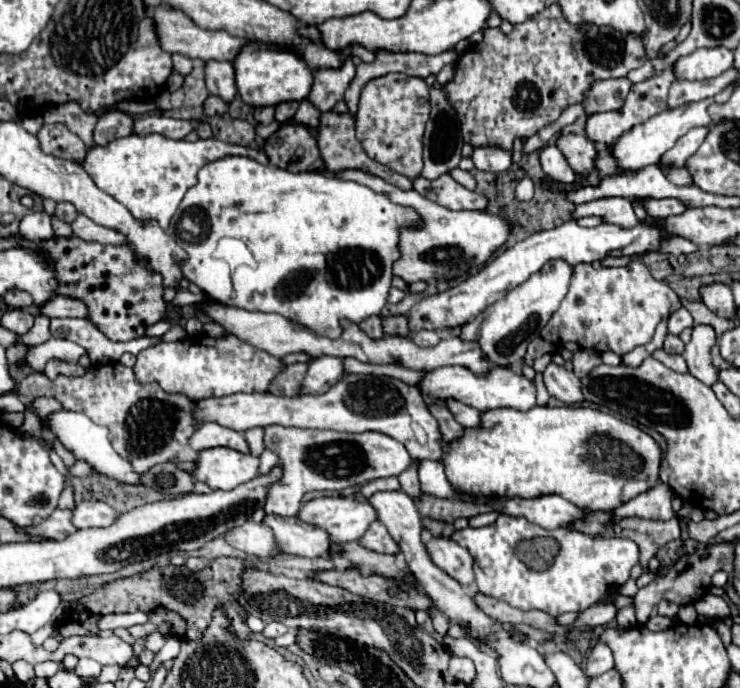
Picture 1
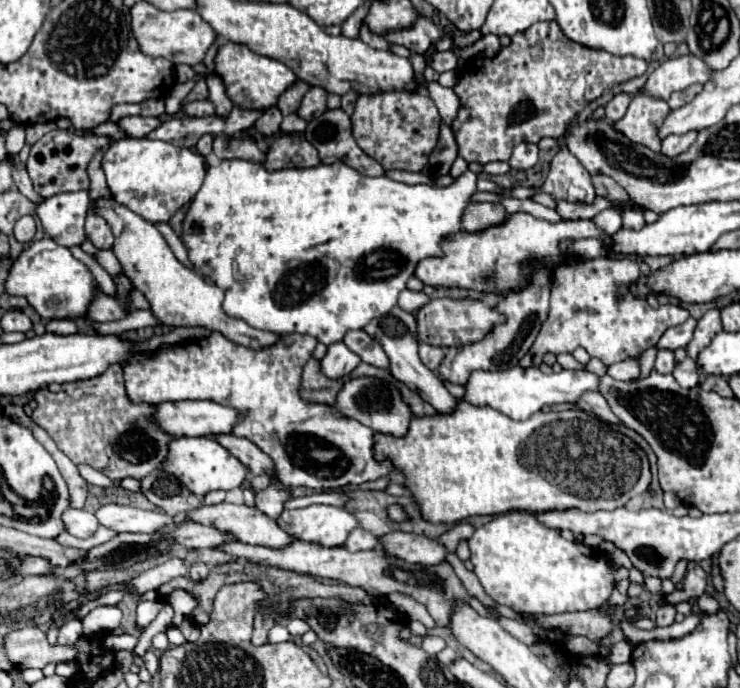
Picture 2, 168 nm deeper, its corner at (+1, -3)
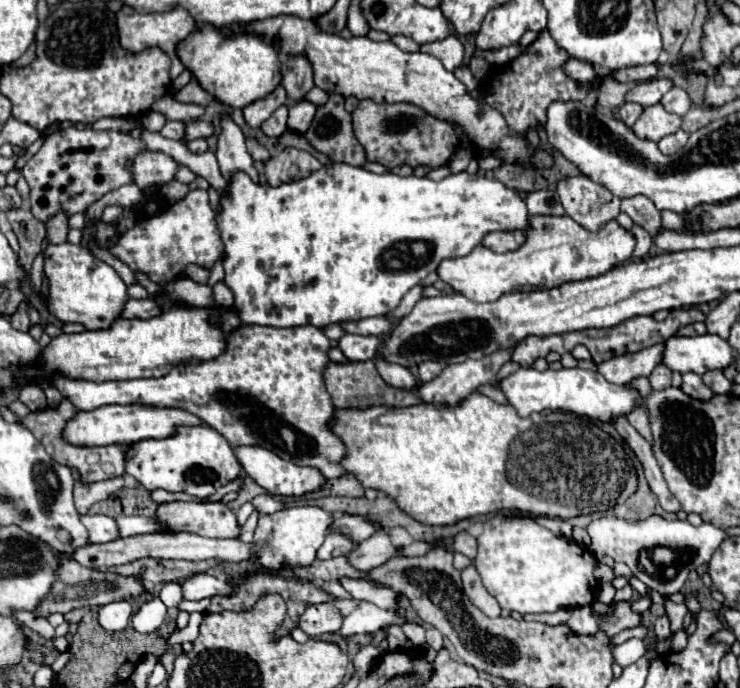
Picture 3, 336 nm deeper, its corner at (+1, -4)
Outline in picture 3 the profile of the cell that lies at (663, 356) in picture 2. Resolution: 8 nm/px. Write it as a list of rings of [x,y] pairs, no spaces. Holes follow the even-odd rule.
[[[658,364],[650,374],[650,384],[654,390],[662,390],[662,388],[670,386],[670,378],[672,378],[672,370],[664,364]]]

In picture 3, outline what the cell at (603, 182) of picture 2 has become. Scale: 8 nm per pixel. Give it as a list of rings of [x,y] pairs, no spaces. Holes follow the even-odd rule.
[[[630,196],[622,198],[622,212],[626,212],[634,224],[642,226],[646,232],[656,234],[660,230],[660,212],[654,208],[654,204],[644,196]]]

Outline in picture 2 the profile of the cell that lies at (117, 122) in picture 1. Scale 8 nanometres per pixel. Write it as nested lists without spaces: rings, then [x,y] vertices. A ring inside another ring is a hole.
[[[124,117],[118,121],[118,127],[128,131],[132,137],[146,137],[154,127],[158,127],[162,119],[158,117]]]

